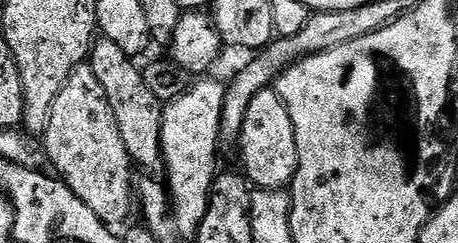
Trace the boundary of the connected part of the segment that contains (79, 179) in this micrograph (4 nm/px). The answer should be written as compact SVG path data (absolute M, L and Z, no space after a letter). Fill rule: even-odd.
M84 63L79 65L75 70L71 72L69 75L69 79L65 79L65 87L61 87L61 95L57 95L57 100L53 103L53 107L51 108L51 114L49 115L49 127L47 130L41 135L41 144L43 150L47 152L50 164L53 166L55 164L54 172L58 174L62 181L68 185L68 187L73 191L73 195L77 195L77 199L81 199L81 203L85 203L85 207L89 207L89 211L93 211L93 215L97 215L97 219L101 219L108 225L108 227L116 227L115 225L119 225L123 220L126 219L127 216L130 215L131 209L133 213L133 202L137 197L137 189L133 184L133 177L131 181L131 169L133 170L133 162L131 156L129 155L129 151L125 149L125 139L121 139L121 127L117 127L117 115L113 115L113 107L109 107L109 99L105 99L105 91L101 91L101 83L97 83L97 75L93 75L93 71L91 70L90 64Z

